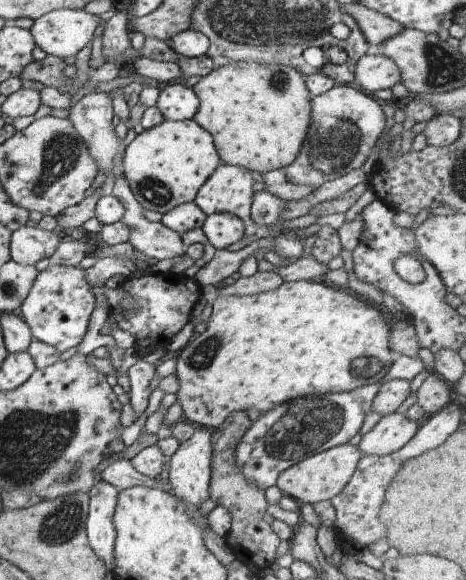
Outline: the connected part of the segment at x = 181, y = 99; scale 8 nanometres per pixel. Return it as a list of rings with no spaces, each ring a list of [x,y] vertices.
[[[184,81],[167,83],[161,87],[155,105],[166,119],[171,121],[190,120],[198,112],[199,98]]]

